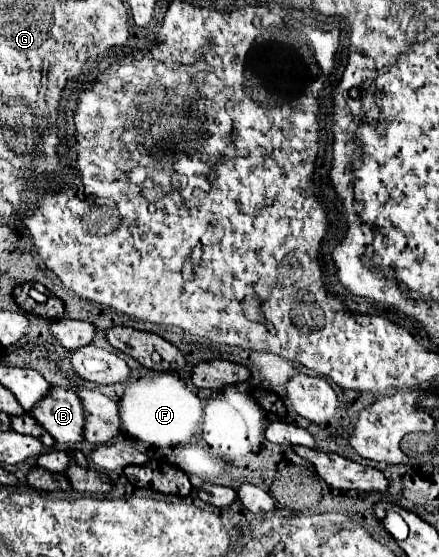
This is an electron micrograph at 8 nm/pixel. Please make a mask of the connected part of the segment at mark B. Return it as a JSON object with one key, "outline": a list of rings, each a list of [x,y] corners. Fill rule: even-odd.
{"outline":[[[52,387],[52,391],[30,411],[30,415],[60,445],[84,441],[84,405],[74,391]]]}

